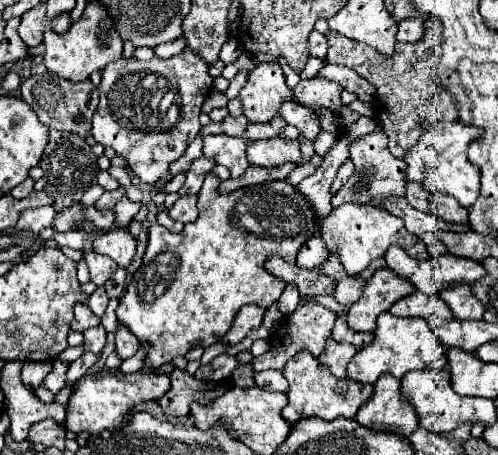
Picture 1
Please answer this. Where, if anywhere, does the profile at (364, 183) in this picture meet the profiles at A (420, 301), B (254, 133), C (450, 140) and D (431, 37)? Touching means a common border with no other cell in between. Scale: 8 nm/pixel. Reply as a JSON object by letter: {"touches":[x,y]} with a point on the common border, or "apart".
{"A":"apart","B":"apart","C":{"touches":[405,169]},"D":{"touches":[389,148]}}

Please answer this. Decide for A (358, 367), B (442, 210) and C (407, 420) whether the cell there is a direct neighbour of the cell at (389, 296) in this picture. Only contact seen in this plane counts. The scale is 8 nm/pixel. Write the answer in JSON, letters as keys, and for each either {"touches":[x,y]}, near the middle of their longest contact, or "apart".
{"A":{"touches":[377,318]},"B":"apart","C":"apart"}

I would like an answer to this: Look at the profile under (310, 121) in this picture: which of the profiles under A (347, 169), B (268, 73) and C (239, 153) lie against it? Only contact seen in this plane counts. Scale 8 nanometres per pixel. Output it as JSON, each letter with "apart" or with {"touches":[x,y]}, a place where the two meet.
{"A":"apart","B":{"touches":[282,103]},"C":"apart"}

